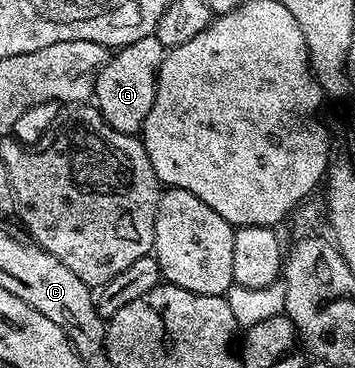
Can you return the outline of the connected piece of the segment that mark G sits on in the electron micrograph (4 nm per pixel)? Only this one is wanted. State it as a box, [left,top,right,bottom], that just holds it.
[91,35,166,134]

